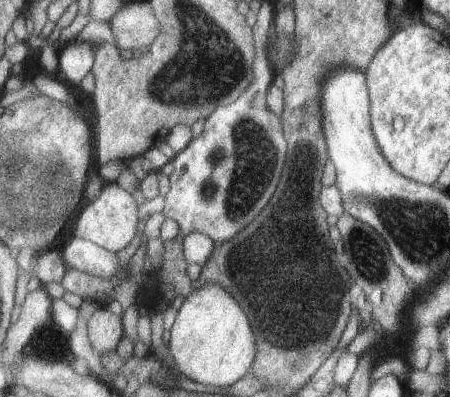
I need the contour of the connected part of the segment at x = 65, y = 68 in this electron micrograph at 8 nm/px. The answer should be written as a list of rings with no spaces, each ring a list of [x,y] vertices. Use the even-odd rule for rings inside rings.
[[[76,40],[59,53],[60,77],[68,85],[78,85],[95,67],[97,44]]]

